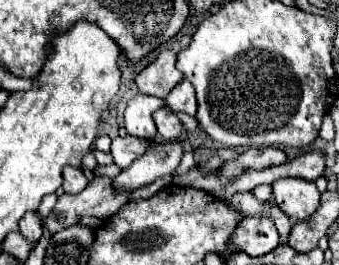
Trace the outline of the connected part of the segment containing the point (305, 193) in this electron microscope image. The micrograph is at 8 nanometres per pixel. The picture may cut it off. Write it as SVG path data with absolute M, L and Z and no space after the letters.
M282 178L272 184L278 208L292 220L306 220L318 208L320 192L314 182L300 178Z

